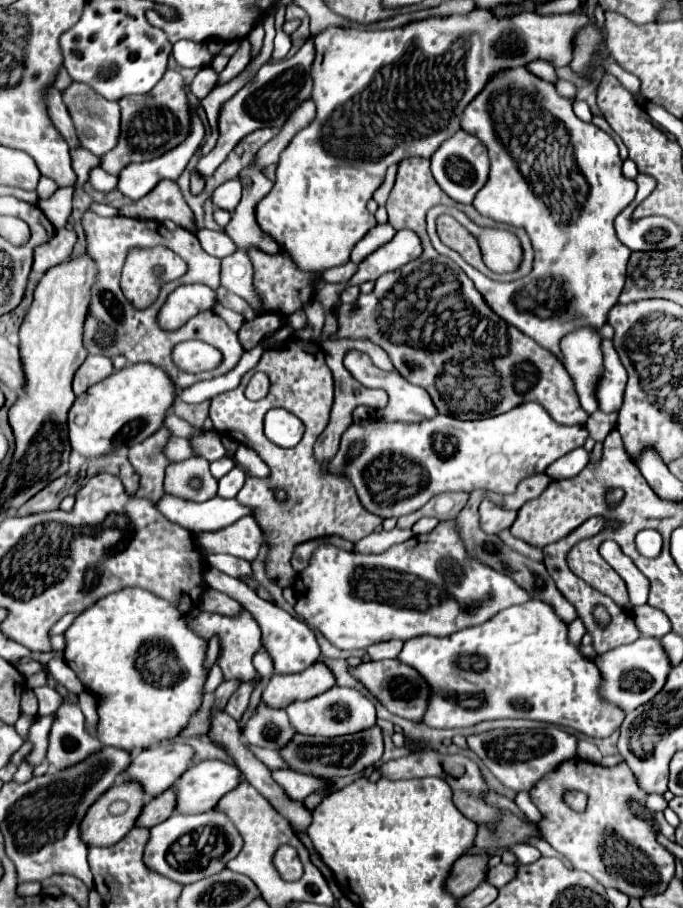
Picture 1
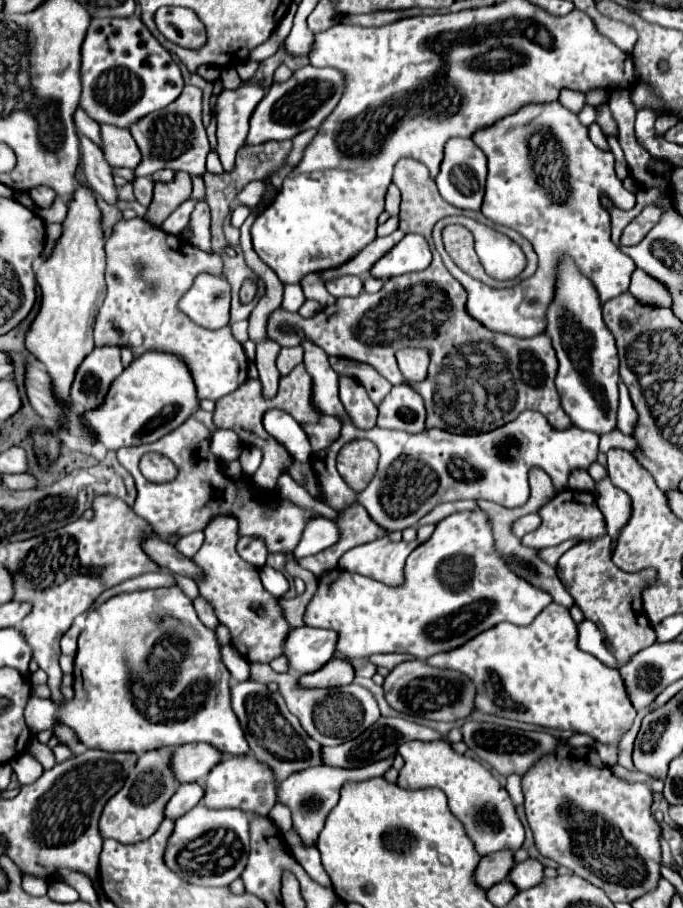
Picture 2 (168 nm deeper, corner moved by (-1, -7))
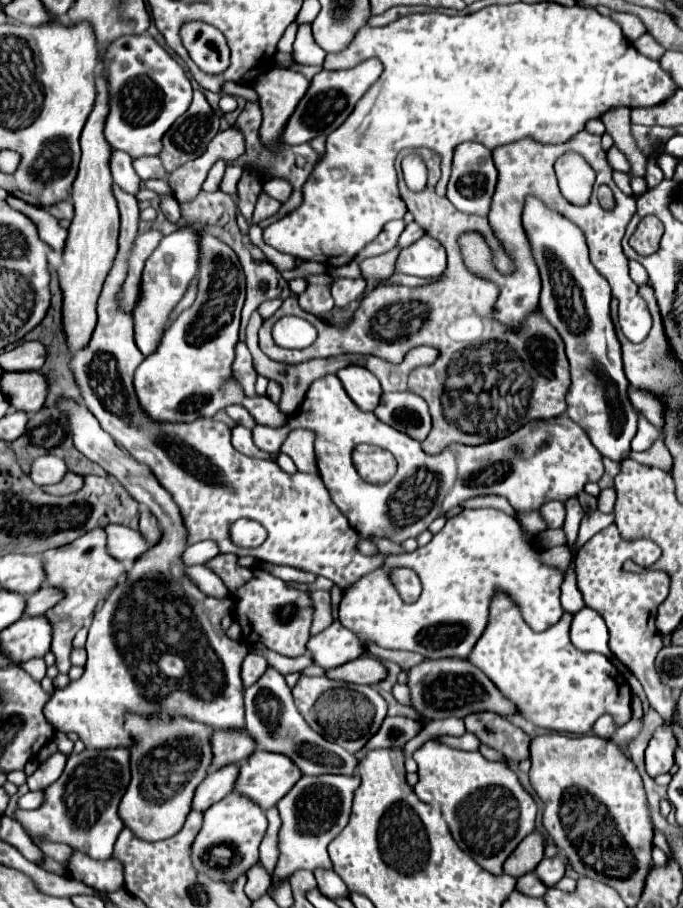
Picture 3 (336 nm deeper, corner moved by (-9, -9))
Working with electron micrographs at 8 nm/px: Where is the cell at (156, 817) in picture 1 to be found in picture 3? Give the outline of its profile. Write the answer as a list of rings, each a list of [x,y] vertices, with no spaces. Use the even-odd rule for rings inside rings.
[[[237,764],[223,766],[221,770],[211,770],[195,792],[193,810],[203,810],[205,812],[213,802],[231,794],[233,792],[233,782],[237,782],[237,770],[239,770]]]

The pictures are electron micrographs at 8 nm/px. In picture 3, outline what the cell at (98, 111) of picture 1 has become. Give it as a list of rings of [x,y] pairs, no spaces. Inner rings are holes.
[[[137,158],[137,160],[133,160],[133,168],[135,168],[135,172],[139,174],[141,180],[167,178],[167,172],[161,166],[159,158]]]

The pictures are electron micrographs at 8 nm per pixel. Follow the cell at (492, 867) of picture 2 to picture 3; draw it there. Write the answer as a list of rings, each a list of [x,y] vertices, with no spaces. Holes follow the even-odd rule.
[[[531,832],[505,862],[505,874],[523,876],[527,872],[533,872],[537,864],[543,860],[543,850],[545,850],[545,836],[539,832]]]

